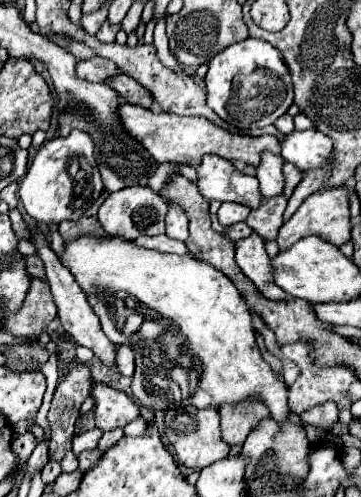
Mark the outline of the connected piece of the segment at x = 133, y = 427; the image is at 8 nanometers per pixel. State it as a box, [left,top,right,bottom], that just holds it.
[123,416,147,436]

